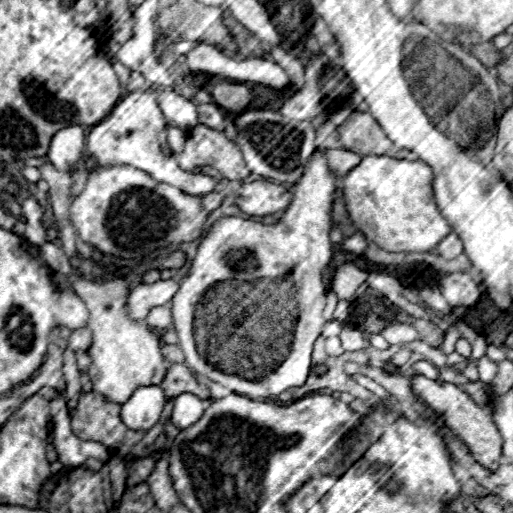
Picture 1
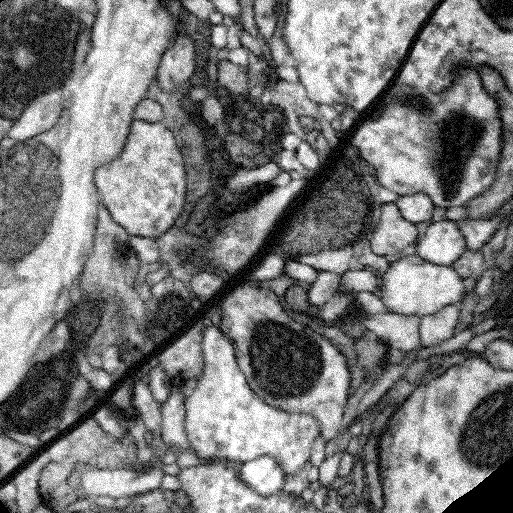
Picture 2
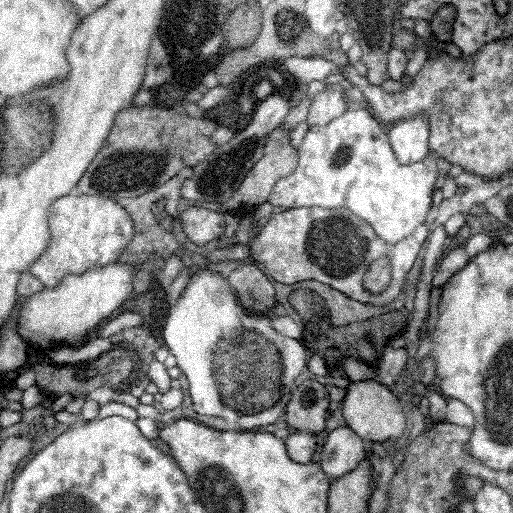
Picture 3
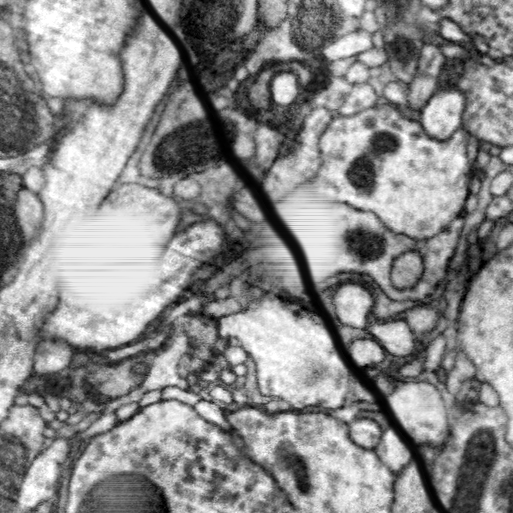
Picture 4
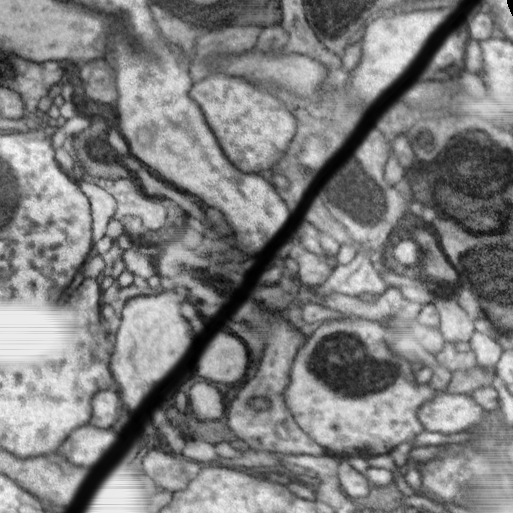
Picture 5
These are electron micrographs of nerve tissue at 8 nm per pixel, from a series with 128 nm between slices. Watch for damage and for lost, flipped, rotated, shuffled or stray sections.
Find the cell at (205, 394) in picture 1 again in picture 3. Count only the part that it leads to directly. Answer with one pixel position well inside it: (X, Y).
(307, 409)

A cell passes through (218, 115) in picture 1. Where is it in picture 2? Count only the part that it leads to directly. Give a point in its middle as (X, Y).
(160, 384)

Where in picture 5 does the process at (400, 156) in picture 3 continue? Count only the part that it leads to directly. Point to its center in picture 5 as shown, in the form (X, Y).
(448, 414)

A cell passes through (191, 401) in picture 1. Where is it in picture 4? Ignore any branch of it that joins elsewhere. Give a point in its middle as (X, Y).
(364, 431)

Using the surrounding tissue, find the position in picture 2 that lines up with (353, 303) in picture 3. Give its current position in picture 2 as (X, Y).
(339, 333)

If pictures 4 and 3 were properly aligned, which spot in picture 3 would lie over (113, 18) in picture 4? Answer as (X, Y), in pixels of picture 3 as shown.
(66, 31)

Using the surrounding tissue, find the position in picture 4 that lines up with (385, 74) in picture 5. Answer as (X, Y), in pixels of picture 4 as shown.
(96, 93)

